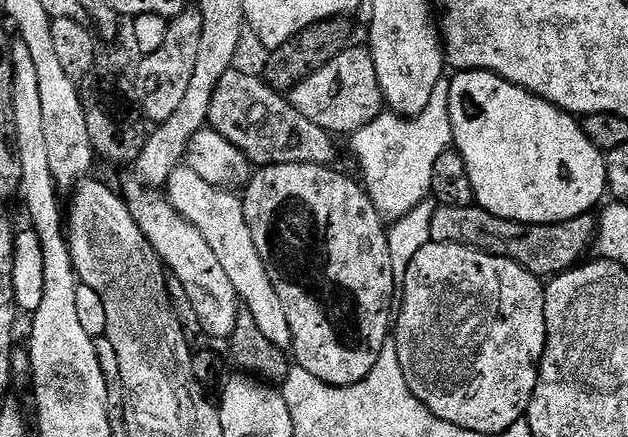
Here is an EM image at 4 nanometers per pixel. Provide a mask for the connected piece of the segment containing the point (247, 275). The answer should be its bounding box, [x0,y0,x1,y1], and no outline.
[166,164,291,348]

